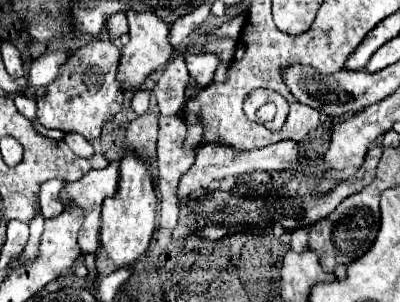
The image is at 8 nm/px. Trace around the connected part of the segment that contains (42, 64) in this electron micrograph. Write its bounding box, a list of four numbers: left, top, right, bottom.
[23,51,68,98]

